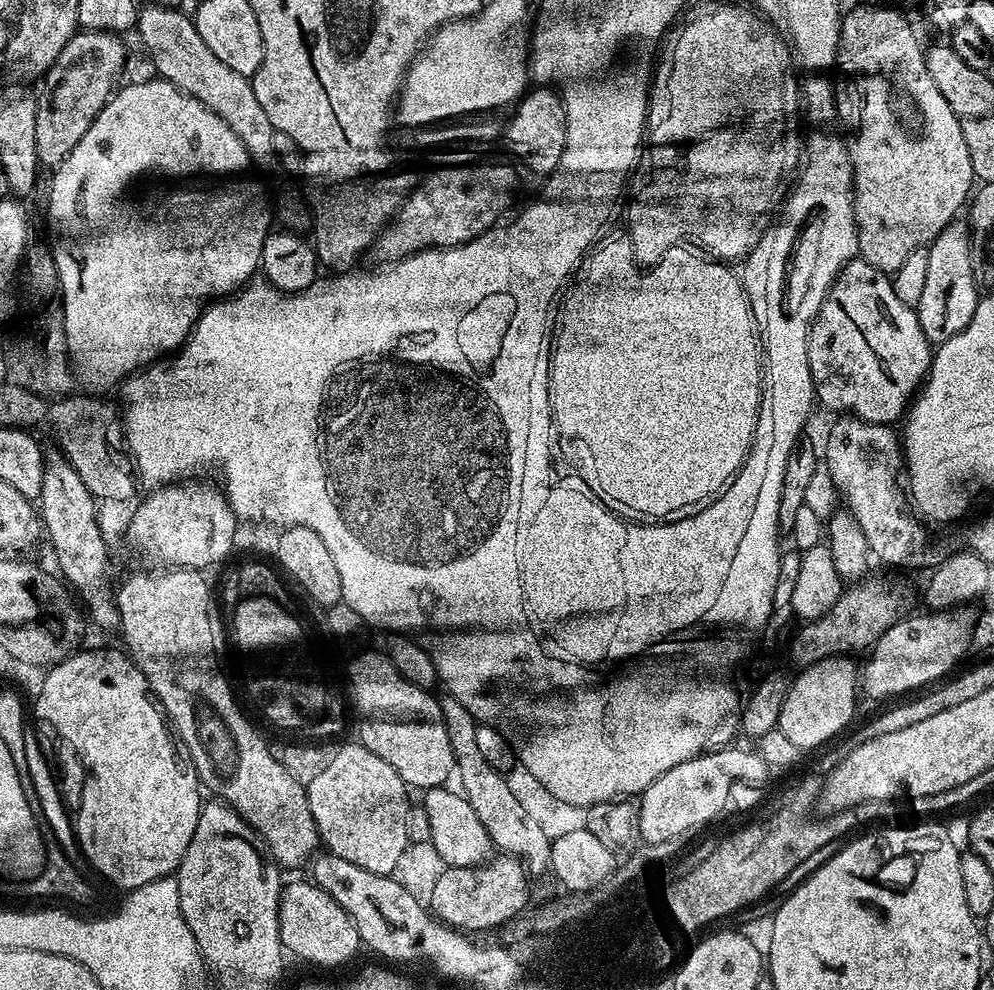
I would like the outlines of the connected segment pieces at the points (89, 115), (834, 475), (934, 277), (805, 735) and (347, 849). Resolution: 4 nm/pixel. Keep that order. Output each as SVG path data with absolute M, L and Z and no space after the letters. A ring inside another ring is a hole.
M77 31L45 72L42 78L44 86L41 92L38 92L36 99L36 141L40 147L41 165L55 165L57 161L67 156L70 150L74 150L82 134L86 134L93 119L104 108L108 97L117 87L116 79L119 78L120 71L124 68L124 44L120 40L123 39L115 32Z
M851 414L841 415L833 420L836 421L828 432L824 454L822 450L822 464L824 468L828 467L831 487L836 489L843 503L845 500L845 509L861 527L869 553L890 566L928 570L928 556L920 556L920 544L926 545L930 536L926 534L928 532L925 525L909 510L907 501L902 500L902 484L901 481L900 484L896 481L896 475L901 475L902 472L902 440L897 429L887 424L866 422Z
M957 218L947 224L932 243L927 245L930 263L926 273L926 283L922 298L914 305L916 317L933 346L945 344L954 334L958 334L974 318L978 303L978 289L972 269L972 237L967 223Z
M834 656L826 660L820 660L816 664L811 664L809 668L803 669L797 680L791 681L786 702L782 702L782 714L778 731L786 734L790 742L801 750L816 748L819 744L824 744L827 740L832 740L848 723L852 720L852 715L856 712L856 692L858 696L858 668L851 664L851 659L844 656Z
M353 742L345 748L336 748L330 758L330 766L318 774L306 785L310 814L314 818L316 828L320 831L323 847L331 855L346 858L346 862L354 862L362 870L370 870L379 876L387 876L394 870L398 858L408 846L406 834L406 814L410 807L409 789L398 778L394 766L390 762L382 762L378 754L366 750L363 744Z

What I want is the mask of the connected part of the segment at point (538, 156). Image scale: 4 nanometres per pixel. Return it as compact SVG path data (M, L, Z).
M532 86L520 97L518 103L511 109L512 117L508 120L508 128L503 129L502 140L508 143L508 148L539 178L547 178L552 175L558 162L562 158L562 150L566 146L566 110L564 99L560 97L559 91L552 86Z

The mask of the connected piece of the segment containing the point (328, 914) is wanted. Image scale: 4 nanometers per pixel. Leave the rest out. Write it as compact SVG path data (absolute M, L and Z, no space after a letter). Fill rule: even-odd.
M311 879L296 880L293 884L285 883L280 889L280 905L278 906L278 930L280 931L280 943L284 945L285 953L297 956L308 964L317 964L320 968L336 968L347 960L356 956L356 951L361 951L360 935L346 910L334 900L334 898L313 884Z

